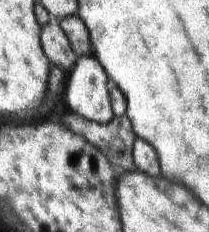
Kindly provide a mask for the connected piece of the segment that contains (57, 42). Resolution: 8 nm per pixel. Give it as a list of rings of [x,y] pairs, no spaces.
[[[52,16],[46,25],[41,26],[41,44],[52,65],[70,72],[77,58],[66,34],[63,34],[61,19]]]

